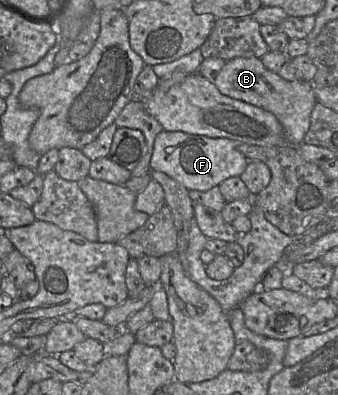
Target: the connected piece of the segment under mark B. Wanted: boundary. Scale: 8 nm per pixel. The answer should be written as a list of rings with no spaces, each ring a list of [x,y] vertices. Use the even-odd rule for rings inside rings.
[[[237,57],[226,61],[213,83],[223,95],[273,113],[283,126],[290,145],[303,143],[310,127],[311,113],[318,101],[313,83],[306,80],[287,81],[278,73],[268,70],[260,58],[253,57]]]

